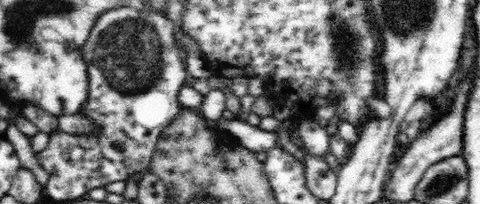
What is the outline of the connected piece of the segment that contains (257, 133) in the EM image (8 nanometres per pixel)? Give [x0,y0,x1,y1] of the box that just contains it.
[216,117,278,153]

